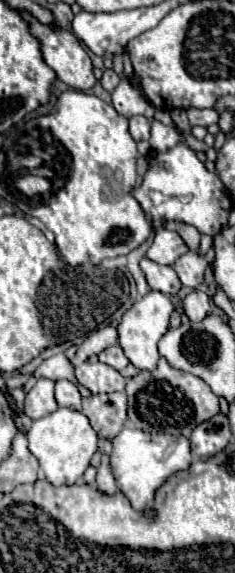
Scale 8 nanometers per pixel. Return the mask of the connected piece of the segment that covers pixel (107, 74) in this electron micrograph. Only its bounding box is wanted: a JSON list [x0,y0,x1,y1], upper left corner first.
[100,70,120,92]

